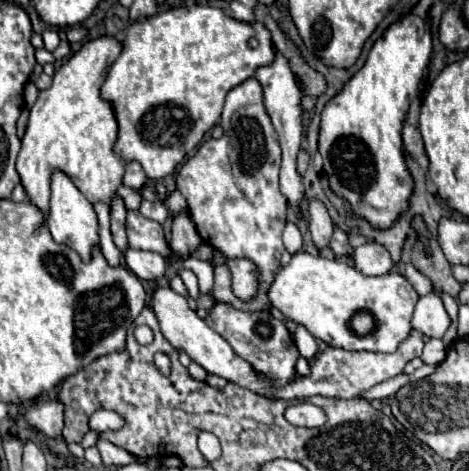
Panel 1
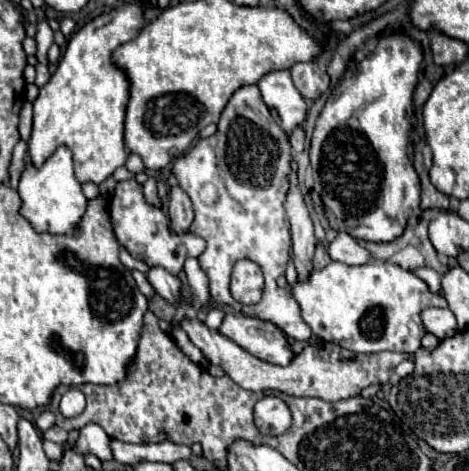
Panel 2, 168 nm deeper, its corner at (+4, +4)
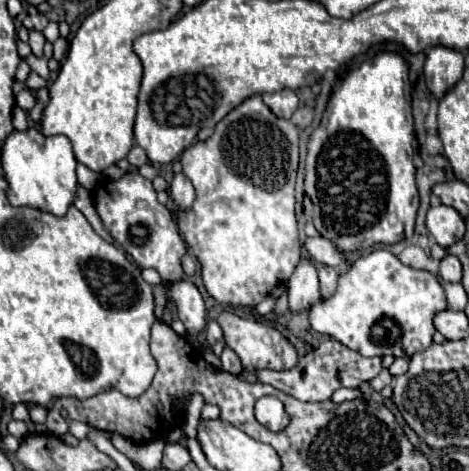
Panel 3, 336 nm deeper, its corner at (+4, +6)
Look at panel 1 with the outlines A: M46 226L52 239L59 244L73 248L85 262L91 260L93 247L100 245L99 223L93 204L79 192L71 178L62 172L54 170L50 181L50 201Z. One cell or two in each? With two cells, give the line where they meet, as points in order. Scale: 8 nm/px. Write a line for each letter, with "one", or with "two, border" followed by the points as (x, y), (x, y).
A: one

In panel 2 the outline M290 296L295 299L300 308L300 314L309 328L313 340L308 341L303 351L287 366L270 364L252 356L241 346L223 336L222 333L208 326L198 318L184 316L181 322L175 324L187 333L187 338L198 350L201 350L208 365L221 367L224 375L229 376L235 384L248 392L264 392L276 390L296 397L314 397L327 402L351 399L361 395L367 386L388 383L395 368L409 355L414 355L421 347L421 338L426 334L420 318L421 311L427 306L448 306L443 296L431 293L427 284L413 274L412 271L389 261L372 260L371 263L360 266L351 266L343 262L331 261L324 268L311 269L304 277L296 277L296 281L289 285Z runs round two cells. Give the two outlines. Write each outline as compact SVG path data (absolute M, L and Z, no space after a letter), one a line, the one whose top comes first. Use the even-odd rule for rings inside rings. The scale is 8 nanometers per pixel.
M372 260L360 266L331 261L324 268L296 277L289 291L313 338L333 342L349 354L395 351L414 355L426 334L421 311L427 306L448 306L443 296L431 293L412 271L389 261Z
M184 316L181 322L175 324L187 333L187 338L198 350L201 350L208 365L221 367L224 375L229 376L235 384L248 392L264 392L276 390L296 397L314 397L327 402L351 399L352 396L361 395L367 386L388 383L395 368L403 360L409 359L408 352L384 351L372 354L352 353L341 348L333 342L326 342L318 338L308 341L303 351L296 356L287 366L270 364L252 356L241 346L223 336L222 333L208 326L198 318Z

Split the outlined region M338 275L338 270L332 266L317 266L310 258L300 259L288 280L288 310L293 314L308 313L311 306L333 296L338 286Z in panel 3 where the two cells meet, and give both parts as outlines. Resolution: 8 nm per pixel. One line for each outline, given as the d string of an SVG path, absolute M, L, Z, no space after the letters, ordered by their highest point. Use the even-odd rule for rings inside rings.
M310 258L300 259L288 282L288 310L293 314L308 313L311 306L321 301L318 267Z
M318 265L318 280L320 282L321 300L326 300L336 292L338 286L338 270L332 266Z

